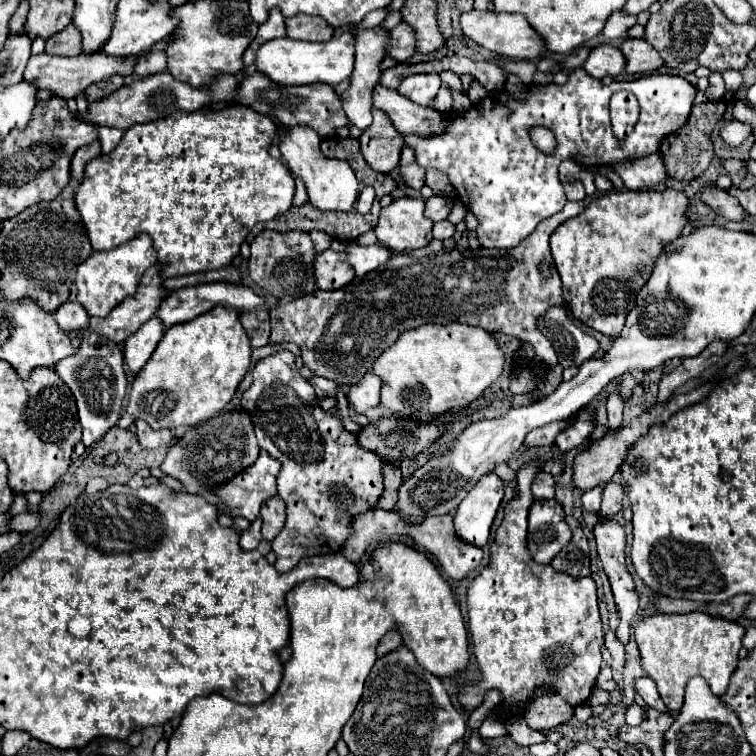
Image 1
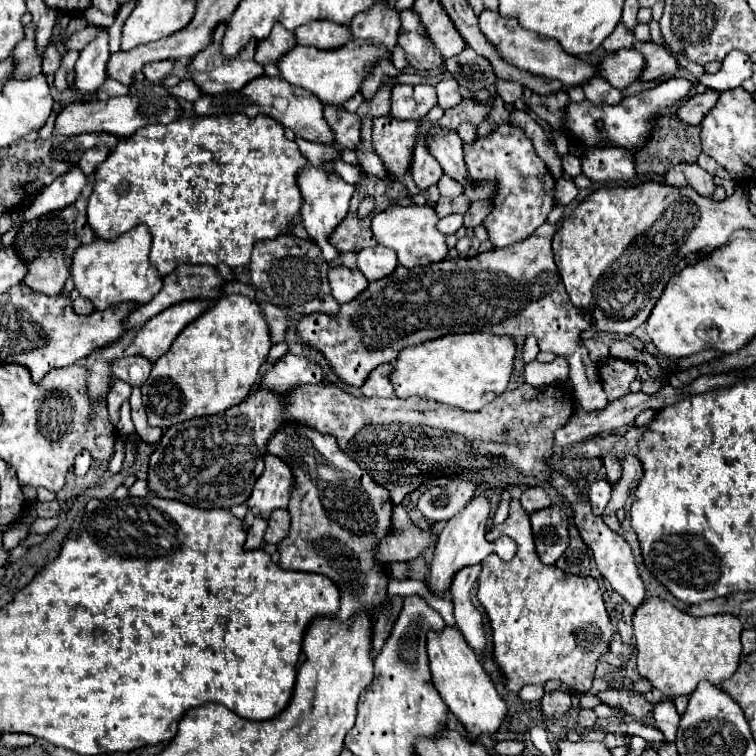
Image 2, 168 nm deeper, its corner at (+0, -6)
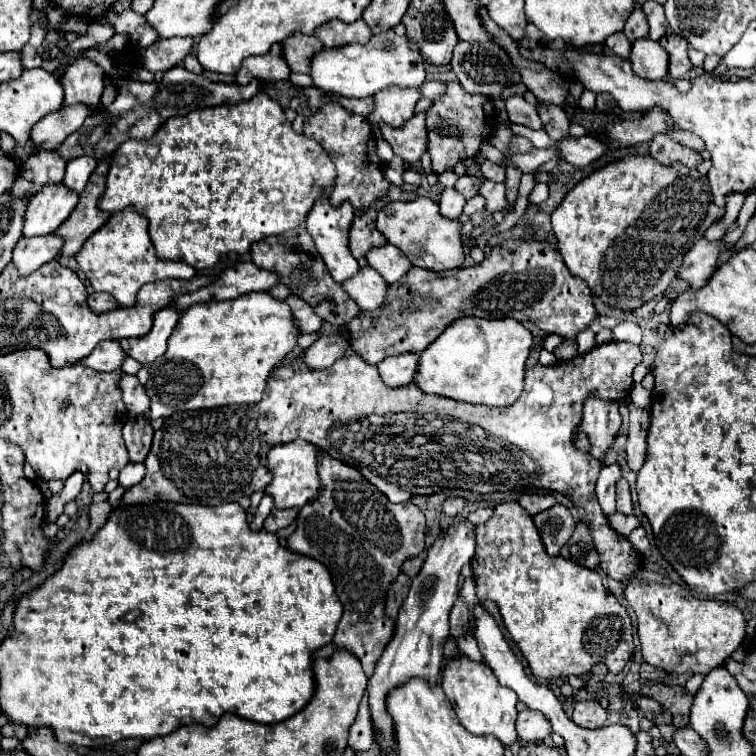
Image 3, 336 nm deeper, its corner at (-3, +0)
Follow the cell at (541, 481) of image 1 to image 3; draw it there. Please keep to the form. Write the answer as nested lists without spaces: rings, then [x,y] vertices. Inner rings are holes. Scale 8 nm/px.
[[[522,494],[518,502],[531,516],[535,516],[535,514],[551,508],[557,500],[551,494]]]

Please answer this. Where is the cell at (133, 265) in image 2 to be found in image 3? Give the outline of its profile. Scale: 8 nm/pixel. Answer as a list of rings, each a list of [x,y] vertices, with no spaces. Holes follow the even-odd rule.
[[[125,208],[113,214],[95,234],[87,238],[79,254],[75,256],[79,268],[85,272],[93,290],[109,292],[119,306],[133,306],[135,294],[143,284],[161,282],[167,278],[189,280],[195,276],[195,270],[185,262],[163,262],[155,256],[155,248],[149,240],[147,218],[137,214],[133,208]]]

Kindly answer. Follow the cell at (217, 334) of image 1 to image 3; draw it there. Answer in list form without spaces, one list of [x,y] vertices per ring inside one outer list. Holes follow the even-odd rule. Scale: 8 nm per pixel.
[[[249,292],[233,300],[203,302],[187,308],[173,334],[167,352],[149,364],[149,380],[145,384],[151,400],[151,420],[169,418],[175,410],[219,408],[229,404],[255,404],[261,400],[269,372],[283,362],[285,354],[297,344],[297,328],[291,322],[291,310],[283,300],[271,298],[267,292]]]

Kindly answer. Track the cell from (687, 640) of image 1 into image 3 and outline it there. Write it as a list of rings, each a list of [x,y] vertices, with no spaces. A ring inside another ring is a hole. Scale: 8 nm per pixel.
[[[635,576],[625,588],[625,600],[637,616],[643,660],[669,674],[691,672],[705,676],[711,670],[721,668],[745,638],[747,622],[739,608],[717,600],[701,600],[679,584],[643,582]]]

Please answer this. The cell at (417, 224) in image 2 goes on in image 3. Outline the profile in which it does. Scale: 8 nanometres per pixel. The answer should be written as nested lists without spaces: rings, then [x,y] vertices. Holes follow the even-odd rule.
[[[415,198],[411,202],[389,202],[379,210],[375,224],[381,234],[385,234],[387,242],[395,244],[413,266],[441,272],[461,266],[465,260],[461,244],[461,222],[443,218],[439,214],[437,202],[431,198]]]

